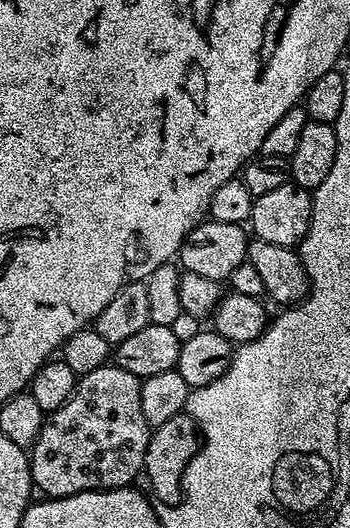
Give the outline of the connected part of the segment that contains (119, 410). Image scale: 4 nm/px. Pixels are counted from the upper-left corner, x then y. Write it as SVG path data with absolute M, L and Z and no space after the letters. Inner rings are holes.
M105 365L86 373L76 380L72 396L57 411L45 418L36 442L30 448L32 482L37 492L53 499L70 497L87 491L109 491L115 487L135 484L136 474L144 470L144 458L150 436L146 417L142 417L142 393L139 375L126 373L126 369Z

